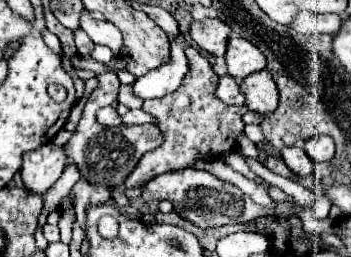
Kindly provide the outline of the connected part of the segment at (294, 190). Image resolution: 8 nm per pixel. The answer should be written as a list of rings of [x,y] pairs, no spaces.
[[[244,157],[248,161],[249,168],[266,182],[272,184],[286,194],[290,195],[294,200],[302,204],[305,208],[311,208],[316,200],[315,195],[308,189],[304,188],[299,183],[296,183],[281,175],[275,174],[265,166],[263,166],[258,160]]]

